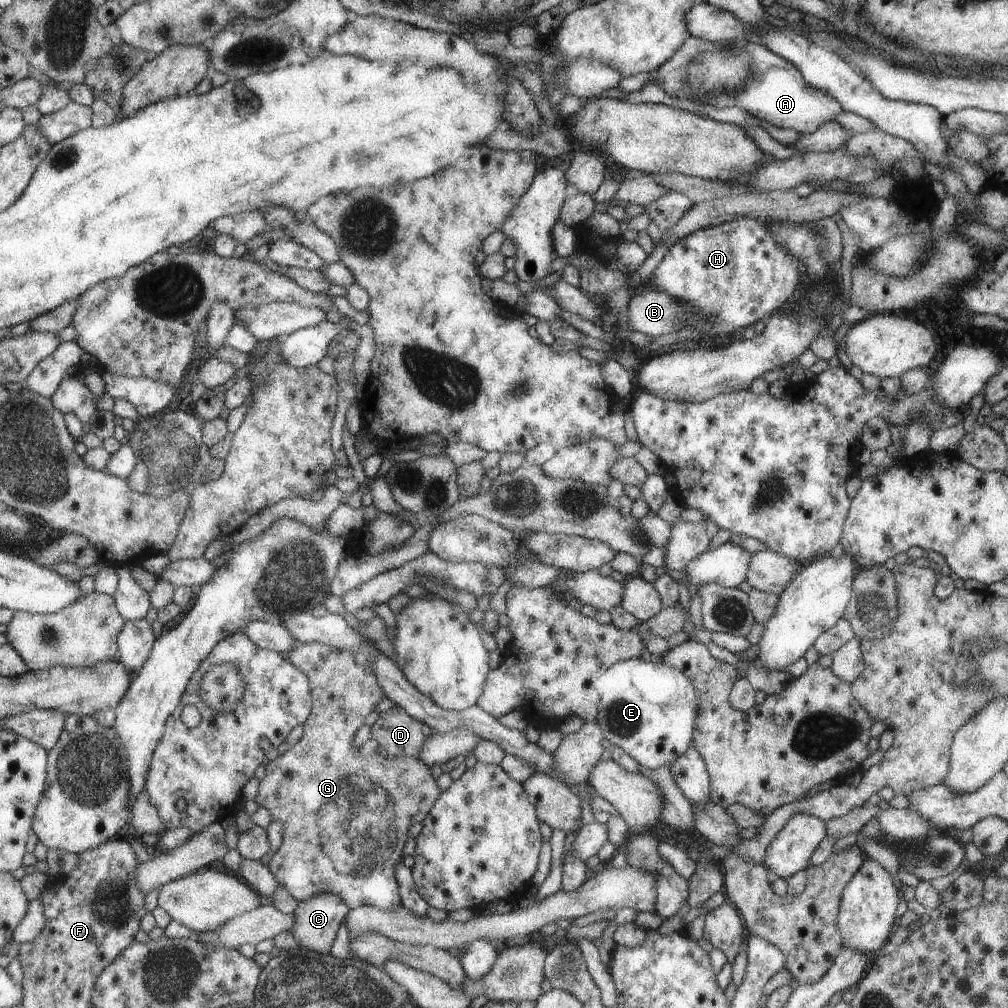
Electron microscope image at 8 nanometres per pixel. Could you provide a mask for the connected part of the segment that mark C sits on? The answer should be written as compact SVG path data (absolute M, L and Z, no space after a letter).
M330 891L300 901L293 912L295 914L295 923L290 930L298 941L298 947L325 955L330 954L331 946L335 942L335 936L339 932L339 926L350 910L351 908L342 900L340 895Z

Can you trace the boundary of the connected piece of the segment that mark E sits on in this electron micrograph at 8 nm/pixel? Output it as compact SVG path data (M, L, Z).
M632 657L613 664L599 676L596 685L601 694L596 721L609 740L610 747L619 746L639 765L649 769L671 765L688 752L698 728L696 718L702 712L702 698L699 696L698 686L680 669L664 662L654 663L648 657Z

